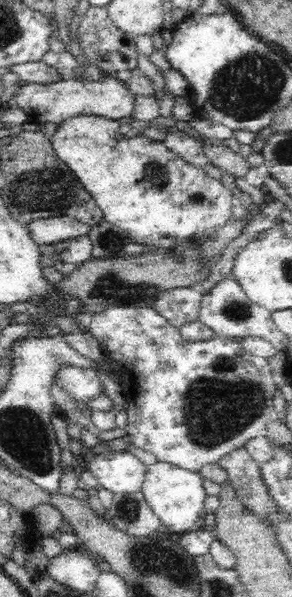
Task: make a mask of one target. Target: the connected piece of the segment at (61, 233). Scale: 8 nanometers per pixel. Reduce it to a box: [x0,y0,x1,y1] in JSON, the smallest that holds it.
[27,216,94,246]

